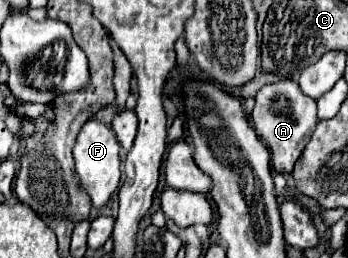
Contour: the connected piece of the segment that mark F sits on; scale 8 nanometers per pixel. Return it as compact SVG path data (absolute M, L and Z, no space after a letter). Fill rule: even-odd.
M87 121L77 135L77 143L73 147L73 157L75 157L75 171L79 177L81 189L91 197L91 203L95 209L105 207L121 183L119 141L117 141L115 133L101 121Z

